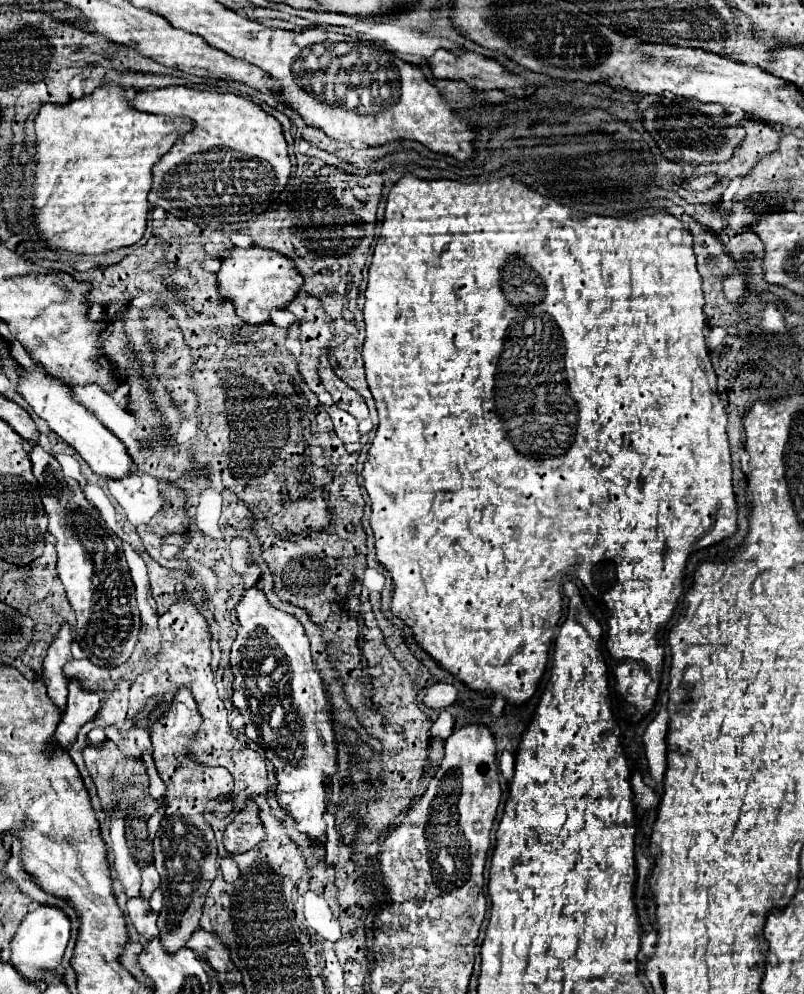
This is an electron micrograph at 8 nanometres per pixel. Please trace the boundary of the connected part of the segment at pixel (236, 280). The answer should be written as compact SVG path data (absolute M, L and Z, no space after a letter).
M234 247L230 257L222 259L218 271L218 285L224 299L230 299L236 307L236 315L250 325L260 325L270 321L270 313L290 305L302 289L300 273L294 267L294 259L260 247L240 249Z

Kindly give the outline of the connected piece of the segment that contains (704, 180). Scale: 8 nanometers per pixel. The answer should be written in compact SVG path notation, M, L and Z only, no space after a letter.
M702 175L702 177L696 177L696 179L688 179L682 185L690 191L702 191L702 189L708 189L710 185L714 185L716 179L718 179L716 175Z

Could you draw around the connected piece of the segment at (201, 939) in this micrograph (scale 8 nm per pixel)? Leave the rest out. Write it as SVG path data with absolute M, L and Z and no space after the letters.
M198 929L194 933L194 939L190 939L186 943L186 947L198 951L200 957L206 959L210 963L210 967L218 973L236 969L230 953L228 953L228 945L224 945L224 941L220 941L220 937L216 937L216 933L212 933L212 931Z

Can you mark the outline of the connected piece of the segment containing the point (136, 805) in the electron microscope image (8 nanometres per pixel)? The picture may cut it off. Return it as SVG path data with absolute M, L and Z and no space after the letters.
M106 739L102 741L100 745L86 745L86 749L82 751L84 755L84 763L86 763L86 769L96 785L96 791L98 791L98 799L100 799L100 805L102 805L102 811L104 813L112 813L112 811L124 811L126 817L126 825L130 825L134 819L140 819L140 821L146 821L154 811L166 807L162 801L156 801L150 797L150 779L148 779L148 773L146 773L146 765L142 759L136 759L136 757L126 757L116 745L114 741Z

